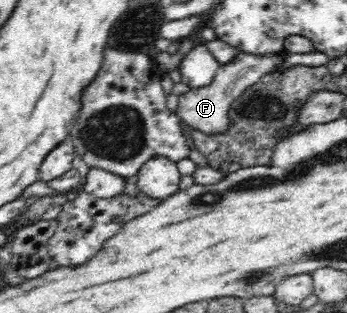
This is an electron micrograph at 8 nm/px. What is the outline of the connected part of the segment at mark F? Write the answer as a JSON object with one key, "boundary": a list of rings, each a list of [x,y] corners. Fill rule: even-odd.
{"boundary":[[[285,48],[262,55],[238,50],[233,60],[218,68],[211,84],[191,89],[189,92],[179,95],[176,114],[193,129],[204,133],[223,132],[229,124],[228,114],[232,102],[237,100],[246,88],[249,88],[252,84],[257,84],[262,76],[275,72],[279,66],[283,66],[287,53],[289,52],[286,52]]]}

